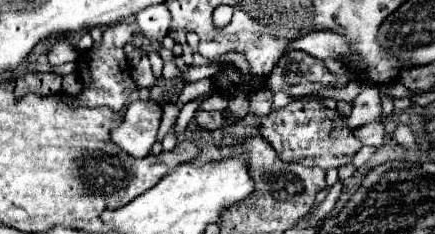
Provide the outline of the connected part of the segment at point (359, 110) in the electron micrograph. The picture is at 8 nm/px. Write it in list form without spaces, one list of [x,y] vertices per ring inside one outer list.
[[[377,87],[365,89],[363,93],[359,93],[359,95],[353,99],[353,113],[351,113],[351,117],[347,119],[347,127],[349,127],[349,129],[361,127],[361,125],[365,125],[365,123],[375,121],[379,115],[381,115],[381,97],[379,97]]]

